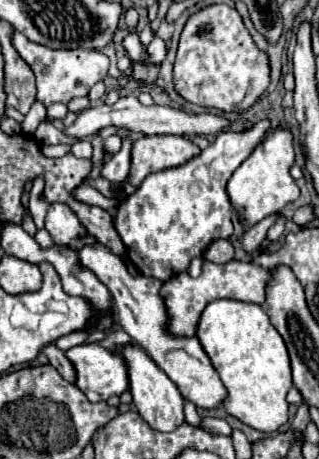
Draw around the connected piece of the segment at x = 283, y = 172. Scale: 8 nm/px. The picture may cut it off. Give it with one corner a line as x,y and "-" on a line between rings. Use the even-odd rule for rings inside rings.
277,129
269,131
267,139
259,143
253,149
253,153
237,167
237,171
227,183
227,193
243,229
251,229
271,213
281,213
287,203
299,197
299,187
295,179
289,175
293,163
295,163
293,135
289,129

